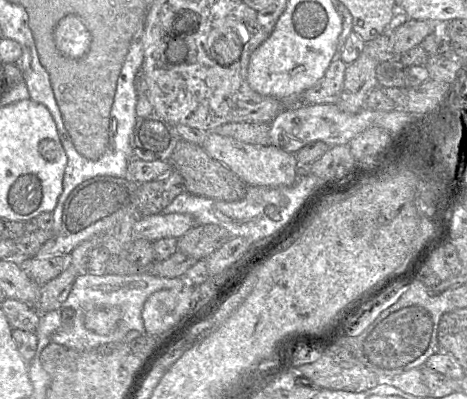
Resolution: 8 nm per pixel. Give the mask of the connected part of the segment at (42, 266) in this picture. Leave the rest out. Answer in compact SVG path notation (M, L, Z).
M59 254L47 258L26 258L20 260L20 268L38 285L60 275L70 264L71 254Z

